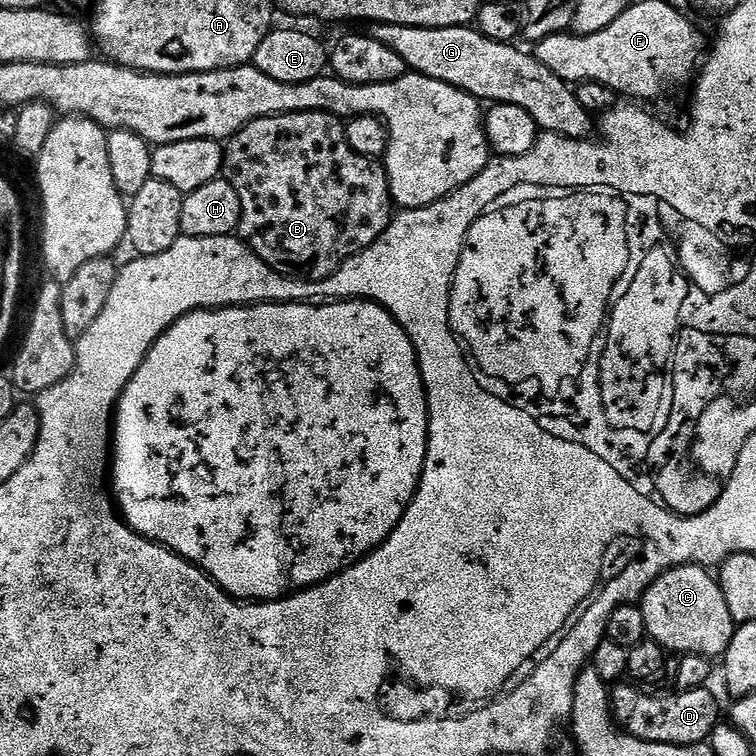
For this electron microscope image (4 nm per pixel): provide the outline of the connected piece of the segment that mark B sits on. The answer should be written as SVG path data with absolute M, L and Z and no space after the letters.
M328 112L278 114L250 122L245 128L232 135L224 144L224 171L222 176L223 179L230 182L230 186L234 186L234 190L238 190L238 202L242 202L238 235L255 256L262 258L262 262L271 266L273 272L280 272L284 276L309 282L324 280L327 276L333 276L351 256L357 256L359 252L366 250L366 246L374 243L388 229L388 224L394 215L388 171L379 159L363 156L354 150L350 150L350 142L346 142L344 126L345 121L341 117L332 116Z

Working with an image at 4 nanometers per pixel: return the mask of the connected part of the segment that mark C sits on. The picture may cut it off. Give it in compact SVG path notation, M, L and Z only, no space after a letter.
M683 564L663 572L644 591L639 606L646 618L648 636L657 640L664 647L665 653L720 658L730 646L738 625L730 618L730 609L726 606L726 598L722 598L719 579L708 572L711 571L703 564Z

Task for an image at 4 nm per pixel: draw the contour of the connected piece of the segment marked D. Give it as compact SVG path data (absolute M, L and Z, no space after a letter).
M620 682L611 689L612 715L616 717L617 724L634 738L685 748L691 744L705 743L716 725L721 723L720 704L711 687L685 692L676 690L673 696L647 696L644 692L635 692L631 686L631 683Z

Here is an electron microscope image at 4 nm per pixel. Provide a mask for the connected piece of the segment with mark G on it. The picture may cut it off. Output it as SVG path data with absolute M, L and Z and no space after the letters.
M372 24L370 35L382 42L382 46L390 46L390 50L394 50L394 54L398 54L398 58L402 58L413 73L446 82L469 92L481 102L522 106L522 110L534 118L537 129L571 140L582 140L593 135L593 113L582 106L573 85L542 66L531 51L523 52L515 48L515 43L494 41L472 26L419 28L401 24Z

